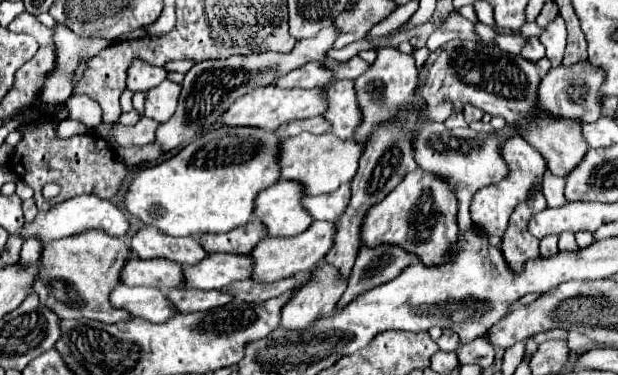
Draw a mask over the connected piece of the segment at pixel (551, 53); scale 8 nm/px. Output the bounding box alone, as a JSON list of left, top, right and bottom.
[540,16,566,66]

